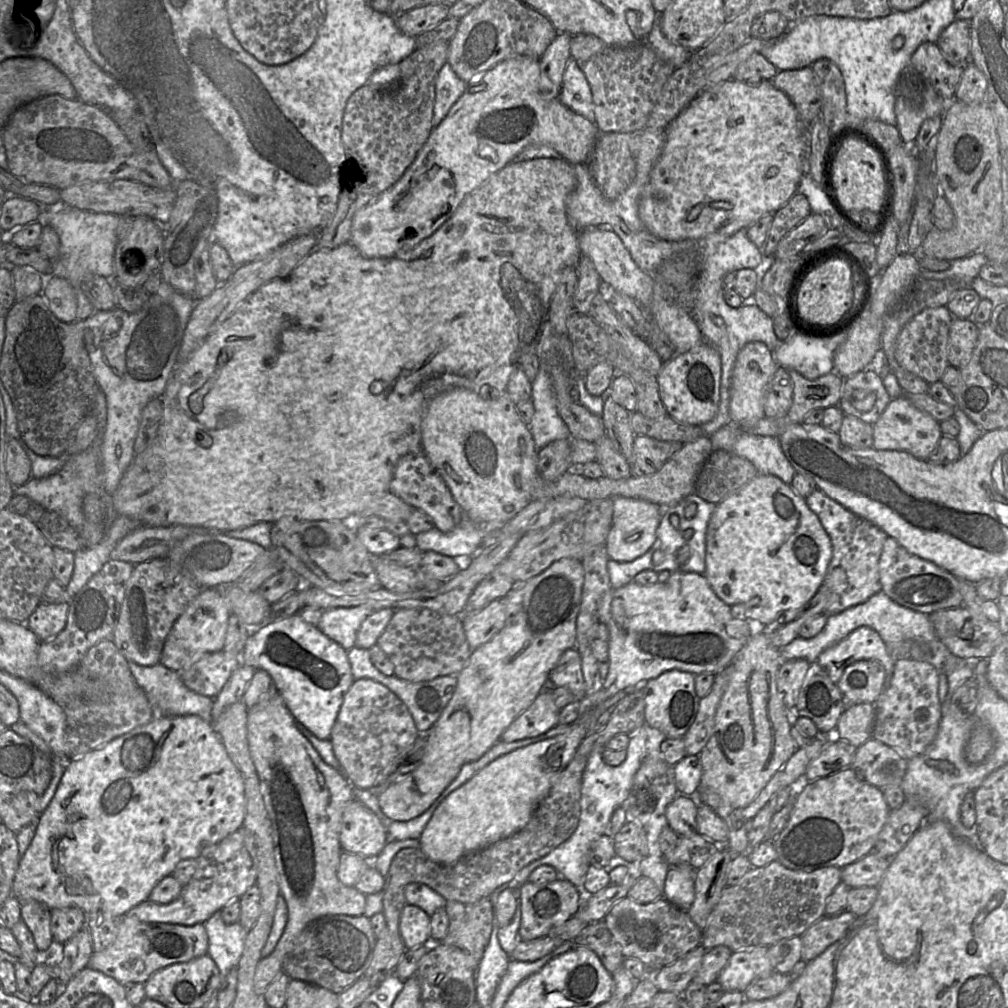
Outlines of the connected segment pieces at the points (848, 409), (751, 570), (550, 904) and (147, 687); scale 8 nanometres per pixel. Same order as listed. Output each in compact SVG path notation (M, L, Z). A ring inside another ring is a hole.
M865 369L847 378L843 378L842 396L839 408L844 415L853 415L873 425L881 416L891 398L883 385L882 376L875 369Z
M758 474L738 491L726 497L716 505L708 522L706 531L706 557L704 576L715 595L731 609L737 610L738 615L750 621L754 626L771 624L788 611L802 608L817 593L827 574L827 569L832 558L831 540L823 528L817 515L812 512L805 502L805 498L795 493L790 485L772 475Z
M560 876L549 883L535 884L526 881L520 886L520 894L521 922L518 936L523 941L547 936L552 928L563 924L575 915L582 903L577 888Z
M128 661L138 685L145 691L150 704L161 716L208 716L213 699L187 688L180 673L162 664L142 666Z

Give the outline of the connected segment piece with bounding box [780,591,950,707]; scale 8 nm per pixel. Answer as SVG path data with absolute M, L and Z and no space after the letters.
M882 591L874 594L867 601L852 606L843 612L827 615L826 625L819 634L810 639L803 639L799 636L780 649L782 661L805 659L815 664L819 655L824 650L846 638L851 632L861 626L874 629L881 636L892 656L895 647L907 640L918 641L927 646L931 651L931 660L929 663L939 670L938 696L942 707L948 693L948 676L940 670L942 669L942 663L950 652L937 637L933 624L929 619L929 614L900 606Z

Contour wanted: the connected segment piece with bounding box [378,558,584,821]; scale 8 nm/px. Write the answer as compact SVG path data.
M563 558L563 559L560 559L558 561L553 562L547 569L545 569L543 572L541 572L537 576L532 577L531 579L527 580L524 583L515 585L508 592L508 594L504 597L504 599L505 599L505 607L506 607L506 622L505 622L504 627L497 634L495 634L488 642L484 643L483 645L481 645L477 649L474 649L474 650L471 651L471 654L469 656L469 659L468 659L466 665L464 666L464 668L462 669L462 671L457 675L457 686L456 686L456 689L455 689L455 691L454 691L454 693L453 693L450 701L448 702L448 704L444 708L442 714L440 715L440 717L438 718L438 720L435 722L435 724L429 729L428 732L426 732L426 733L419 733L419 735L420 734L424 734L427 737L427 743L426 743L426 747L425 747L425 751L424 751L424 755L422 757L421 763L419 764L419 766L414 771L410 772L409 774L406 774L406 775L402 776L397 782L393 783L391 786L389 786L384 792L382 792L378 796L379 806L380 806L382 812L389 819L391 819L393 821L409 821L411 819L414 819L414 818L420 816L422 813L424 813L434 803L434 801L441 795L441 793L446 789L446 787L457 777L457 775L460 772L461 767L464 764L468 763L468 762L472 762L472 761L475 761L475 760L479 759L494 744L496 744L500 740L500 737L501 737L502 733L510 726L510 724L517 717L519 717L524 711L526 711L527 708L533 703L533 701L539 695L539 693L542 692L543 689L545 689L545 683L546 683L547 679L549 678L549 675L550 675L551 671L556 666L556 664L557 664L558 660L560 659L561 655L567 649L575 648L575 645L576 645L576 623L577 623L577 615L578 615L579 610L580 610L583 583L584 583L584 568L583 568L582 561L578 560L578 559L575 559L575 558Z

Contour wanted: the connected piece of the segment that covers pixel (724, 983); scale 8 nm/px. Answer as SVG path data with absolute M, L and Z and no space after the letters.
M752 947L733 952L717 982L724 992L744 992L753 981L773 972L768 947Z

